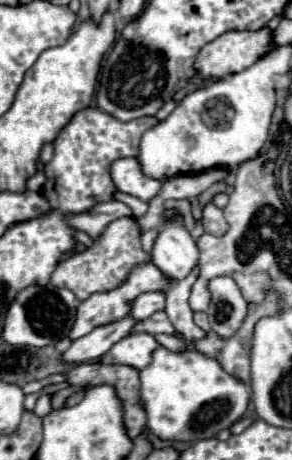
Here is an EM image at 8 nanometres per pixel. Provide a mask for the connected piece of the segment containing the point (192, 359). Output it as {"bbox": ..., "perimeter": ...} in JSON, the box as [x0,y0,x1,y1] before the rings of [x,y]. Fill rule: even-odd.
{"bbox":[140,346,252,442],"perimeter":[[[158,346],[152,362],[140,370],[140,402],[146,412],[146,428],[160,440],[200,442],[242,420],[252,398],[250,382],[230,376],[218,360],[194,350],[170,352]]]}

